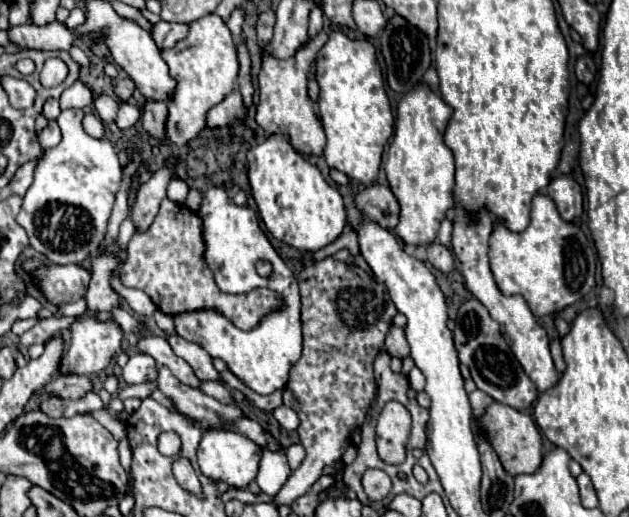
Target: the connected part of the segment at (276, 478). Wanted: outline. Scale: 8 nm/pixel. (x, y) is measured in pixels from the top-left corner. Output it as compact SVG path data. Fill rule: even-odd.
M263 449L261 463L259 463L259 473L257 473L257 479L255 479L259 489L273 497L285 485L289 475L291 475L291 469L287 465L285 451L275 451L273 453L273 451Z

